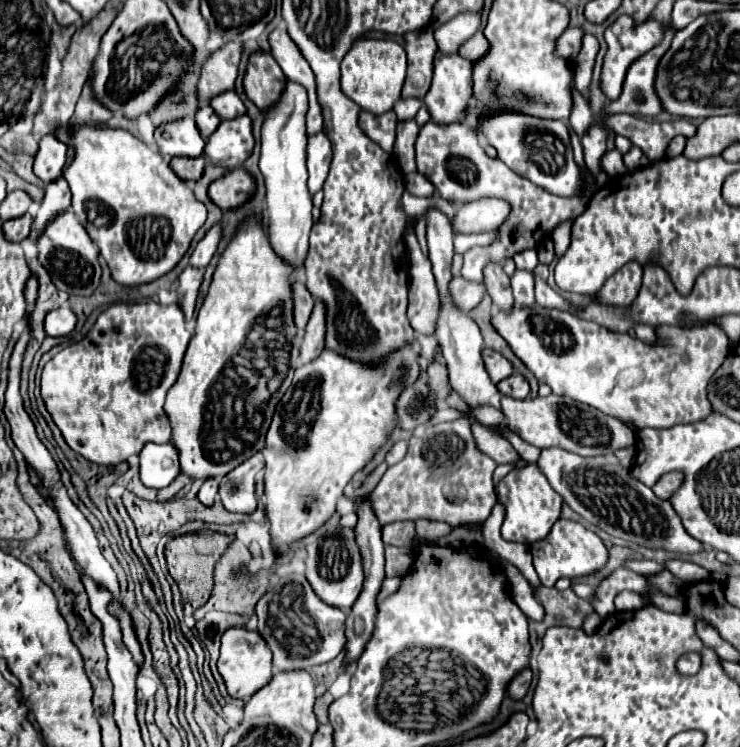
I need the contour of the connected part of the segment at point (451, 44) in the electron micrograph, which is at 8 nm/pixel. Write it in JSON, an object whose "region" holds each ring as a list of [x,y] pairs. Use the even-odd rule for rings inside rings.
{"region":[[[457,14],[457,18],[451,18],[449,22],[441,24],[433,30],[437,46],[445,54],[453,54],[459,50],[459,46],[471,38],[481,26],[481,14]]]}

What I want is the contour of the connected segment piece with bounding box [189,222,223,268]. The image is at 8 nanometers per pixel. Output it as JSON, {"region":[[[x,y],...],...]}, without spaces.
{"region":[[[217,222],[217,224],[205,234],[205,238],[197,244],[195,252],[191,254],[189,264],[195,266],[195,268],[205,268],[205,266],[211,262],[213,254],[217,252],[217,246],[219,246],[221,238],[223,238],[223,224]]]}

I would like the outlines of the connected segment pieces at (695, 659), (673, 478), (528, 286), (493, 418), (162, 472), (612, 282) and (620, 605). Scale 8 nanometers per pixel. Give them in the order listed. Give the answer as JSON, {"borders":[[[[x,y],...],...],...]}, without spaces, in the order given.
{"borders":[[[[689,652],[689,654],[681,656],[677,662],[677,670],[681,674],[697,674],[699,668],[701,668],[701,654],[699,652]]],[[[681,472],[663,474],[663,476],[659,478],[659,482],[653,486],[653,492],[657,494],[657,498],[669,500],[669,498],[677,492],[677,486],[681,486],[681,482],[683,482],[683,474],[681,474]]],[[[515,270],[511,276],[511,290],[513,298],[519,306],[533,306],[535,294],[533,294],[533,274],[525,270]]],[[[469,406],[469,414],[479,420],[481,424],[487,424],[487,426],[495,426],[495,424],[501,424],[505,422],[505,416],[501,410],[493,408],[493,406],[477,406],[477,408],[471,408]]],[[[147,444],[139,454],[141,482],[147,488],[165,488],[179,474],[179,454],[173,444]]],[[[627,262],[617,274],[613,274],[605,282],[605,286],[597,292],[597,298],[601,298],[601,304],[629,306],[641,288],[641,276],[643,276],[641,264]]],[[[621,592],[621,594],[617,594],[617,598],[615,598],[615,608],[617,608],[619,612],[637,610],[637,608],[641,608],[643,604],[645,604],[643,598],[641,598],[639,594],[633,594],[633,592]]]]}

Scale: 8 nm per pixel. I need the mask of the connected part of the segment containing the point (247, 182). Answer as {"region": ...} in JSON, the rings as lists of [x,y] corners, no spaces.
{"region":[[[235,168],[209,186],[209,198],[221,210],[235,210],[249,202],[257,190],[255,178],[245,168]]]}

